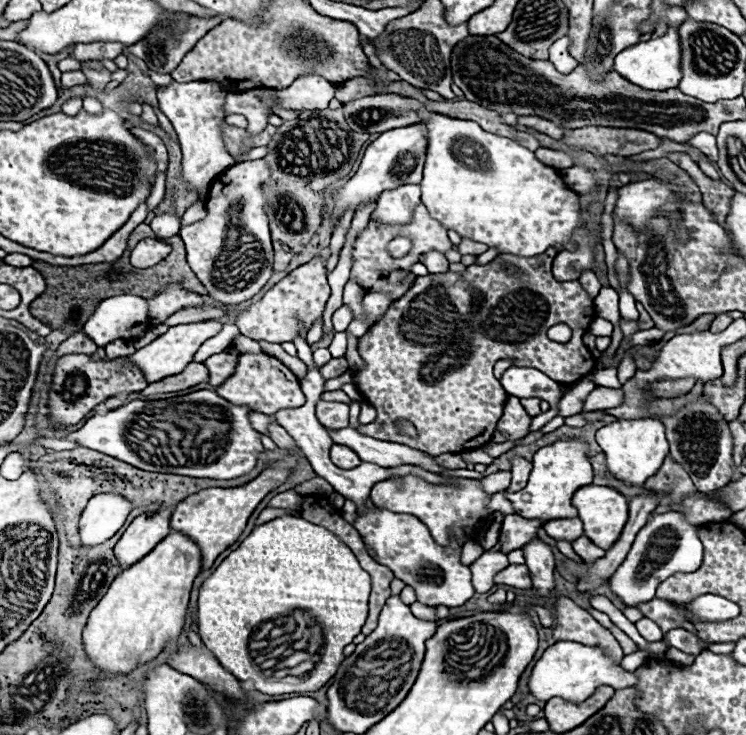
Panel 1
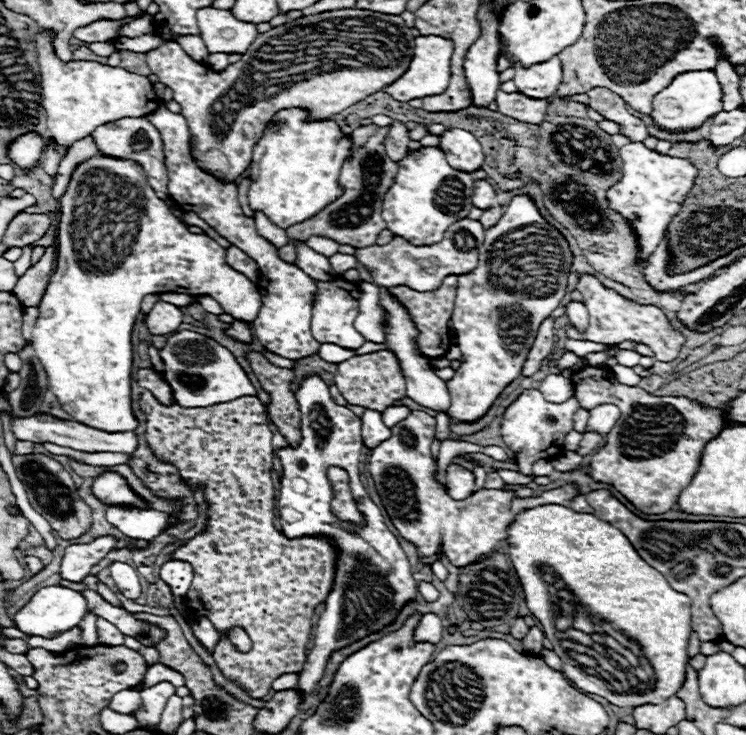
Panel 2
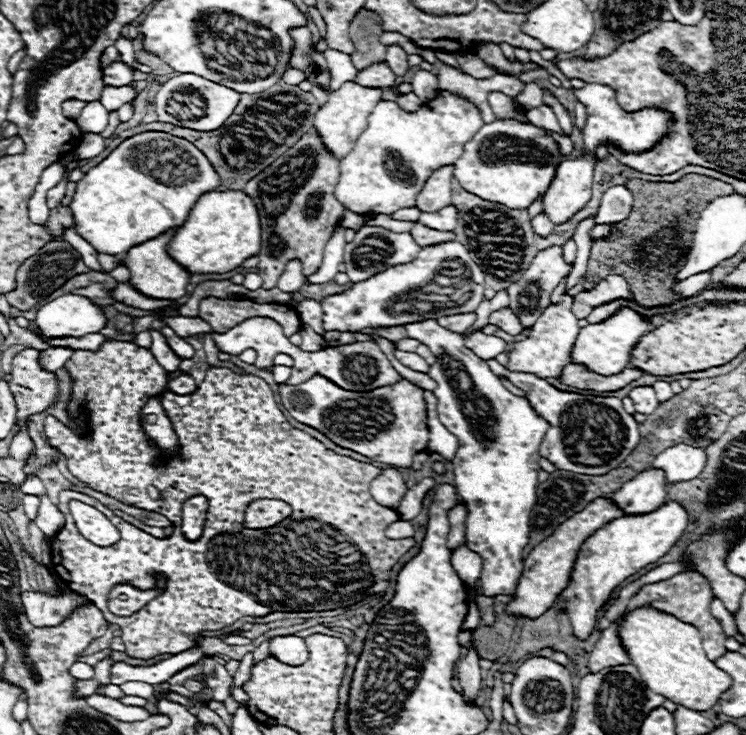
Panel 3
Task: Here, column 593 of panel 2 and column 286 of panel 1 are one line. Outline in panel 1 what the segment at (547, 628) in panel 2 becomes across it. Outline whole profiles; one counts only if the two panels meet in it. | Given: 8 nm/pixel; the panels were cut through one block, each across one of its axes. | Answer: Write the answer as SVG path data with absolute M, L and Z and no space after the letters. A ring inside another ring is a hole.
M286 514L256 526L216 570L224 570L226 578L230 580L230 622L222 624L224 628L206 628L206 582L210 582L210 578L204 580L198 596L200 638L230 674L234 674L238 680L252 680L256 690L264 694L306 694L322 688L344 660L344 646L360 634L360 628L368 618L370 576L360 568L352 550L340 542L336 534L298 516ZM292 610L310 612L322 626L326 642L314 670L302 678L284 676L278 680L254 664L248 642L264 622L286 616Z

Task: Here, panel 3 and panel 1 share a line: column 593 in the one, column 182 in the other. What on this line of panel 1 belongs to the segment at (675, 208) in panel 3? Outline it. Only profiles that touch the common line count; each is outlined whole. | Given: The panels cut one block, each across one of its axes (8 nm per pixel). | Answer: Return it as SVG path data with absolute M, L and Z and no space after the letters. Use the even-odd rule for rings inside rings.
M138 224L134 228L134 232L128 238L128 252L124 252L116 262L104 262L104 264L84 264L84 266L50 266L46 262L34 260L32 268L36 268L44 280L46 280L46 292L40 294L32 304L30 304L30 312L34 318L42 320L44 324L48 324L52 330L62 330L62 332L70 332L70 326L66 330L66 302L72 302L72 306L76 306L80 312L84 312L86 316L90 316L94 312L94 308L98 306L100 300L110 298L112 294L142 294L144 298L152 298L158 290L162 290L168 284L178 282L180 286L186 286L188 290L194 290L198 294L206 294L206 288L200 284L200 280L196 278L196 274L190 270L190 266L186 264L186 254L184 254L184 244L180 240L180 236L172 236L170 240L166 240L166 244L172 246L172 252L156 266L152 268L134 268L130 264L130 250L142 240L142 238L154 238L154 232L150 230L148 224Z

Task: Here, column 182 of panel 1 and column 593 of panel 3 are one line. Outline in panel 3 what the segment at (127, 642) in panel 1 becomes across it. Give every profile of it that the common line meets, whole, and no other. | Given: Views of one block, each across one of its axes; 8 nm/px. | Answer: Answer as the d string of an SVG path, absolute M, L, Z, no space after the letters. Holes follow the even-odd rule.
M666 502L648 514L626 514L616 518L602 526L598 532L594 532L582 544L576 558L576 566L572 570L570 584L560 594L560 598L566 600L560 606L570 616L572 632L576 634L576 638L586 640L590 636L590 632L594 630L598 608L604 606L604 602L610 598L610 592L622 580L626 580L640 568L654 564L680 540L688 526L688 518L688 512L678 502Z

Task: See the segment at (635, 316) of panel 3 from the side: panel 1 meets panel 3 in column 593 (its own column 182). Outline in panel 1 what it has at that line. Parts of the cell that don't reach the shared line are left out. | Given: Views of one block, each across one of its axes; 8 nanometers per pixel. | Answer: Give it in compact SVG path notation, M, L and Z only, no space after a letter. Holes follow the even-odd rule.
M206 320L206 322L194 322L194 324L178 324L168 328L166 334L158 336L152 344L142 346L140 350L136 350L134 354L128 356L130 362L134 362L134 366L138 366L138 370L142 370L142 374L146 374L146 382L158 382L166 376L174 376L180 374L184 370L186 364L190 364L190 360L194 358L196 350L202 346L202 342L206 342L208 338L212 338L216 332L220 332L222 324L218 320Z

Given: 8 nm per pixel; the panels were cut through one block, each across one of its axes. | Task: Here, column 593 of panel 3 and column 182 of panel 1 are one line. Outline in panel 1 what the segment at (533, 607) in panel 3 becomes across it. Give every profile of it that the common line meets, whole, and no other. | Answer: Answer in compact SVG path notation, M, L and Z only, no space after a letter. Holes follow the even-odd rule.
M288 454L286 460L272 464L258 478L254 478L252 482L248 482L244 486L238 486L238 488L208 488L208 490L202 490L198 494L192 494L190 498L182 500L176 506L176 510L172 512L172 518L170 518L170 530L182 532L184 536L190 536L190 540L194 540L198 544L200 554L202 554L202 570L208 570L214 564L214 560L228 546L232 546L238 540L238 536L246 528L246 522L248 522L250 514L254 512L254 508L262 502L262 498L268 492L272 492L282 482L286 482L292 468L296 466L296 460L298 460L296 454Z

